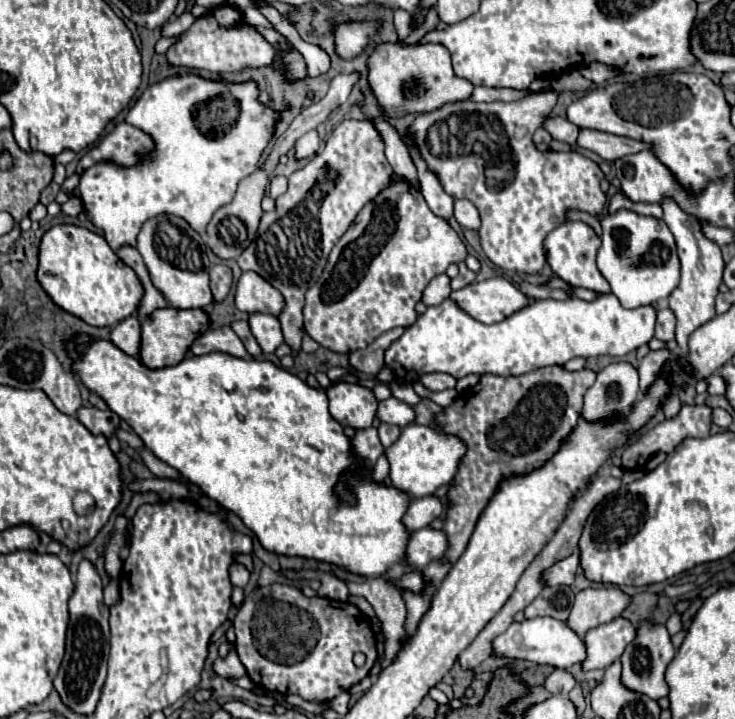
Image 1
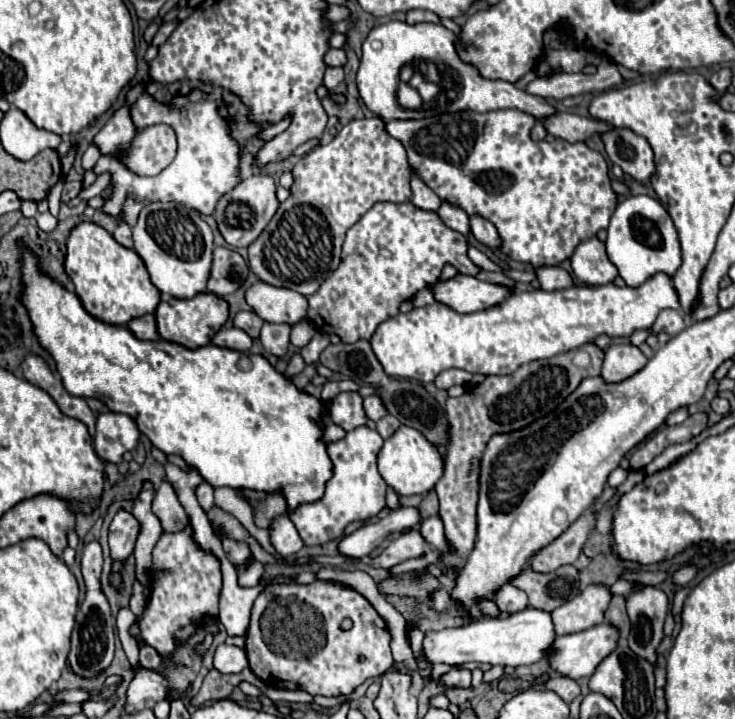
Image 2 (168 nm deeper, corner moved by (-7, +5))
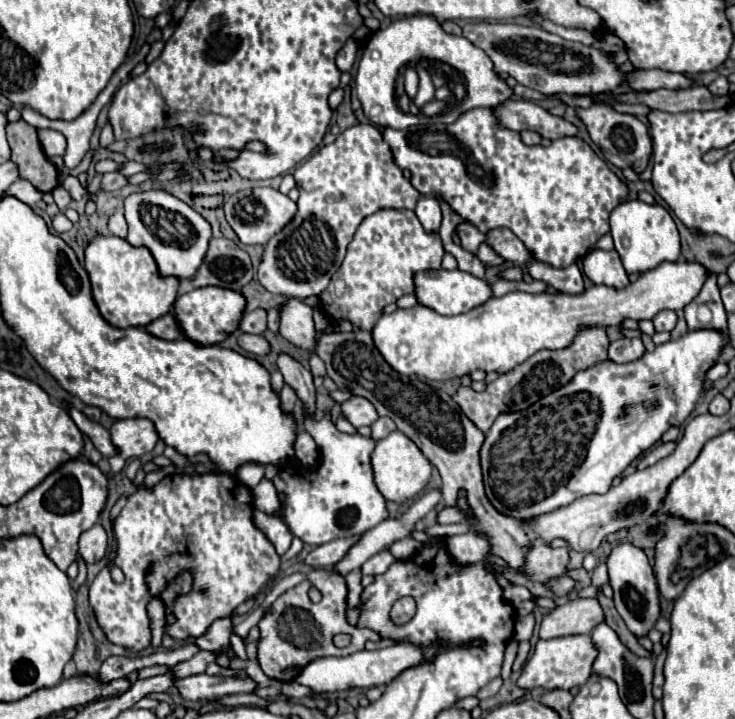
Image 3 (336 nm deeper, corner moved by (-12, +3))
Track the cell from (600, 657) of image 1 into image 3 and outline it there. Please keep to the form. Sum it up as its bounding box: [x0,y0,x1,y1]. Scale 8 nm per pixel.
[518,636,596,688]

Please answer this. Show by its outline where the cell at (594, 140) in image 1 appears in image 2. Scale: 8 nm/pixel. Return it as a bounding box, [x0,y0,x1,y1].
[541,112,609,142]

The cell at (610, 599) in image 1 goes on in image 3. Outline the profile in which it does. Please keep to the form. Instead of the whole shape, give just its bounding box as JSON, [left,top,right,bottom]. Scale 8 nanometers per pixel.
[540,598,604,638]

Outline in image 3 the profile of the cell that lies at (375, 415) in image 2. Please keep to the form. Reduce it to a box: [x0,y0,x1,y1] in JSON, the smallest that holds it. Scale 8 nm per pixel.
[342,396,378,428]

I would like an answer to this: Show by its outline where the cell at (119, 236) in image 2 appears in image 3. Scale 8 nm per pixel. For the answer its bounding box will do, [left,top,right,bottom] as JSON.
[108,210,128,238]

